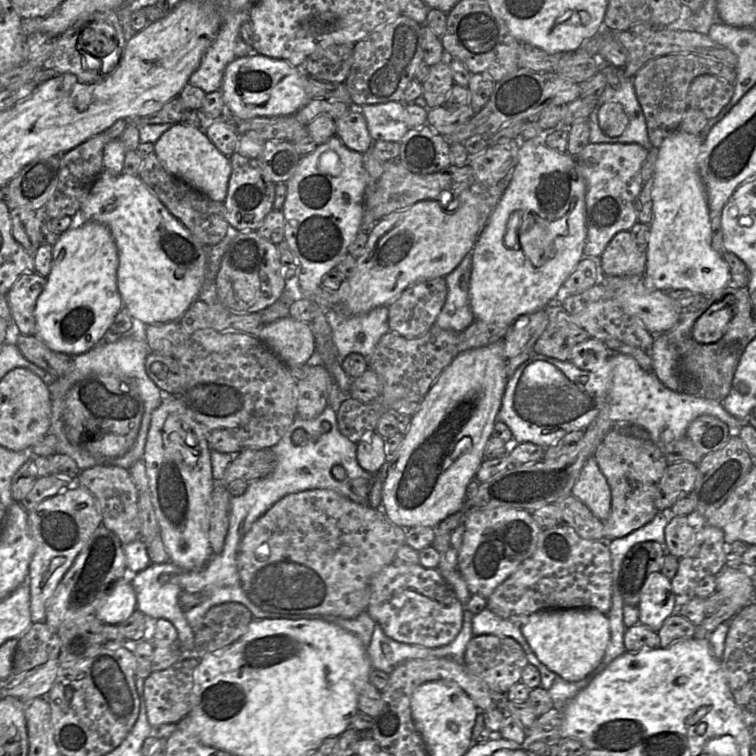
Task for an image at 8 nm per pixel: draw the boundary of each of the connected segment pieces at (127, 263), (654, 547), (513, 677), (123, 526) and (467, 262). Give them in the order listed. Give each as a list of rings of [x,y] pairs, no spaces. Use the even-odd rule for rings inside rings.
[[[105,170],[95,180],[89,194],[82,202],[80,214],[86,221],[96,221],[106,225],[114,239],[117,255],[117,287],[124,307],[138,325],[165,324],[178,321],[198,299],[206,266],[206,247],[176,219],[158,197],[139,178],[126,173],[112,175]]]
[[[646,541],[635,545],[626,555],[620,570],[618,583],[624,605],[637,606],[640,602],[641,591],[648,576],[653,572],[661,572],[665,548],[655,541]]]
[[[494,635],[474,636],[468,643],[463,664],[482,679],[491,690],[506,694],[519,681],[528,660],[521,645],[510,637]]]
[[[98,464],[80,471],[78,484],[95,498],[102,515],[102,525],[114,532],[123,545],[140,537],[139,491],[129,470],[112,464]]]
[[[467,253],[460,264],[445,277],[447,297],[435,322],[442,329],[462,332],[475,321],[469,299],[472,260],[472,253]]]

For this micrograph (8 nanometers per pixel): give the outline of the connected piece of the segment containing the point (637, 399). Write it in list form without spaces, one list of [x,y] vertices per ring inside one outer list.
[[[609,353],[604,363],[594,371],[581,370],[569,361],[533,354],[508,379],[497,420],[509,427],[513,443],[530,442],[548,448],[570,432],[584,431],[602,409],[606,409],[610,420],[617,426],[643,428],[654,443],[670,443],[686,436],[688,425],[701,415],[717,417],[728,425],[731,432],[739,430],[744,424],[729,414],[722,402],[696,393],[672,391],[664,386],[653,372],[643,370],[632,356],[622,353]]]

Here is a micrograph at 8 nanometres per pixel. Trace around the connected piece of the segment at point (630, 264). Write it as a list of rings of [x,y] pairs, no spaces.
[[[620,231],[610,240],[598,263],[602,276],[643,276],[645,249],[636,244],[629,231]]]

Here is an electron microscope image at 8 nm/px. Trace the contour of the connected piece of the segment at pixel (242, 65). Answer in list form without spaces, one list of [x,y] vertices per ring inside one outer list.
[[[257,53],[236,57],[230,62],[223,75],[221,92],[226,111],[240,119],[294,115],[307,104],[306,79],[302,68],[280,59]]]

